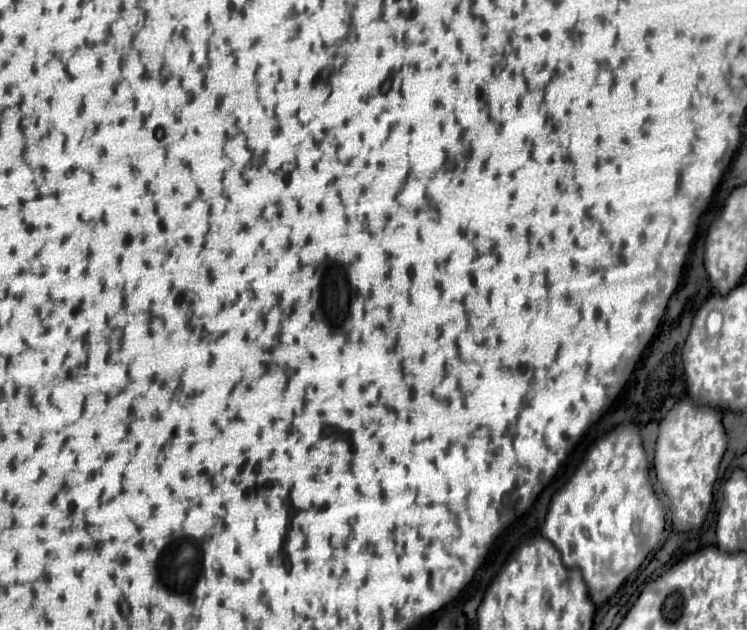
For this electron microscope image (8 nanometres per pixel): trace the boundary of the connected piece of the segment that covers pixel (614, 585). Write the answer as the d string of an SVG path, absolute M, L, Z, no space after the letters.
M620 423L588 448L568 483L554 493L542 535L560 551L566 567L578 567L594 603L604 603L640 563L656 551L666 511L656 495L648 457L634 423Z

